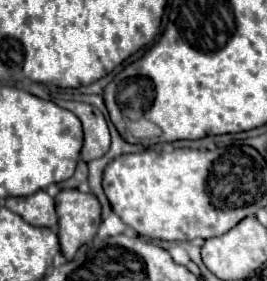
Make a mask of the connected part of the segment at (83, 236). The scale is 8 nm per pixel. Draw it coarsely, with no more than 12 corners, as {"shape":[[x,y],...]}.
{"shape":[[91,192],[55,196],[59,242],[67,258],[101,222]]}

